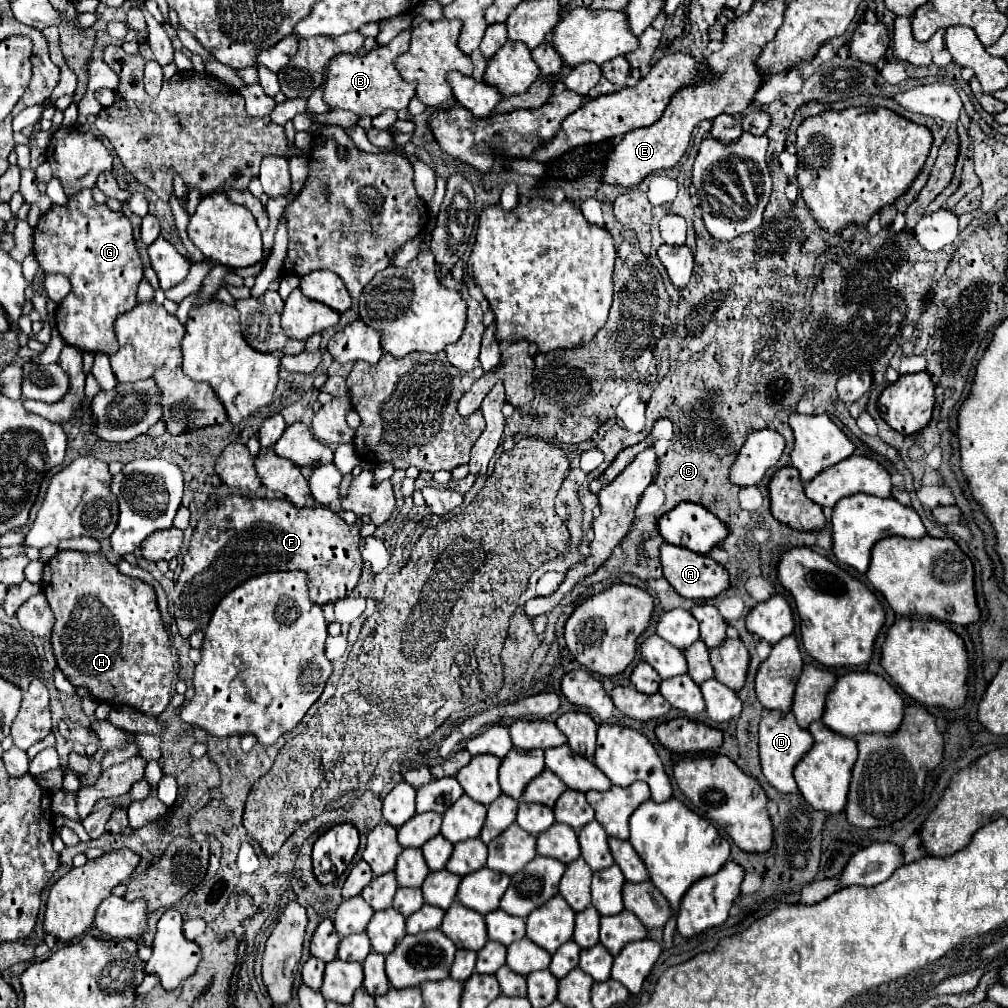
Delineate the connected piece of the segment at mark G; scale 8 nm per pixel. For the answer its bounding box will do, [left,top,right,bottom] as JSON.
[34,190,144,354]

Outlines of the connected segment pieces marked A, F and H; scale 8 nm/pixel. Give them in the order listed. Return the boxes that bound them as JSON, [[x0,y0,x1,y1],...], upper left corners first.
[[660,544,730,600],[172,496,362,638],[42,550,174,716]]

